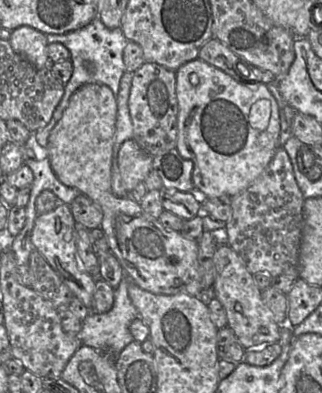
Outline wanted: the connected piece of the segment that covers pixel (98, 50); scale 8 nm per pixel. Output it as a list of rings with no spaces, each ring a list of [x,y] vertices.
[[[99,17],[81,29],[61,35],[47,34],[46,36],[49,44],[61,43],[70,51],[73,73],[65,84],[63,97],[49,123],[36,132],[32,132],[36,142],[44,148],[47,148],[49,134],[68,106],[70,97],[80,86],[87,83],[100,83],[108,86],[115,96],[118,94],[121,78],[126,72],[123,52],[128,42],[121,28],[109,29]]]

